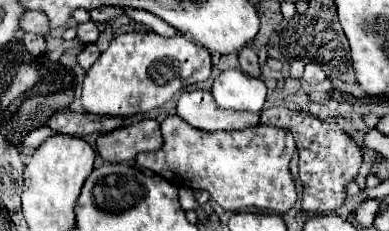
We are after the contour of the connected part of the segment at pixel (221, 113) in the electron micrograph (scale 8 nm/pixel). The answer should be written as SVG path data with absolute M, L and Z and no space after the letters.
M208 90L182 92L176 104L176 114L190 126L208 132L244 130L260 124L260 114L256 112L234 112L234 110L218 108Z

